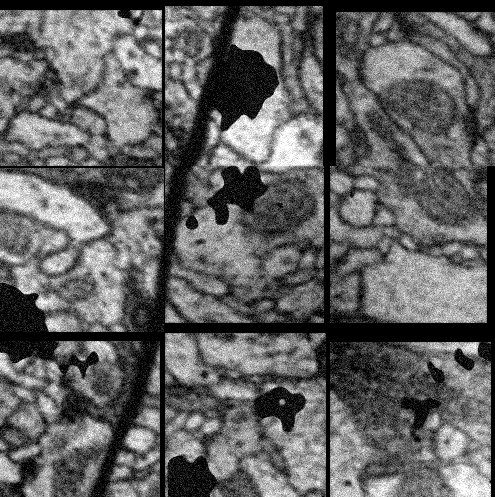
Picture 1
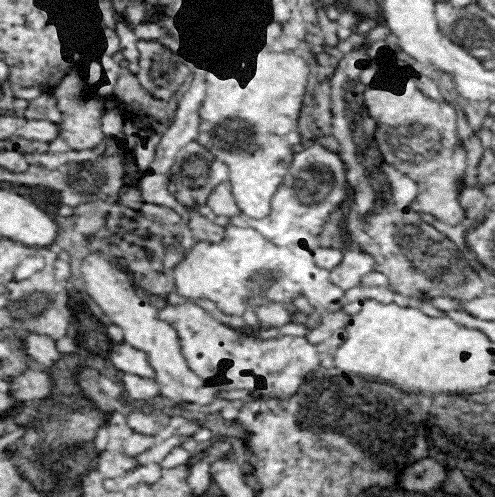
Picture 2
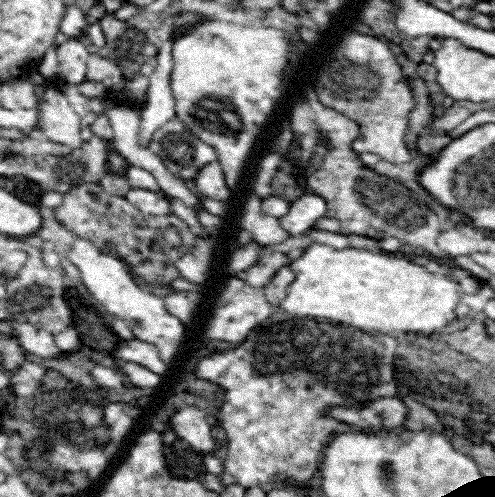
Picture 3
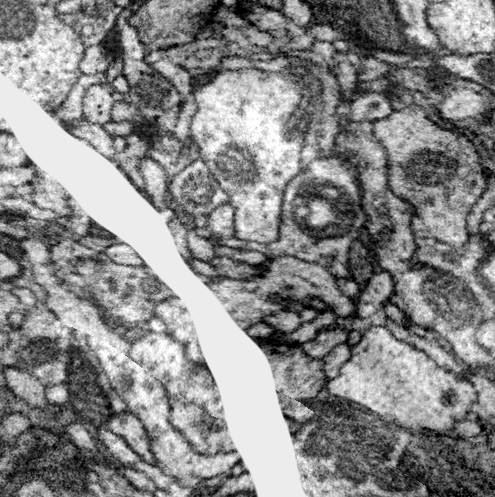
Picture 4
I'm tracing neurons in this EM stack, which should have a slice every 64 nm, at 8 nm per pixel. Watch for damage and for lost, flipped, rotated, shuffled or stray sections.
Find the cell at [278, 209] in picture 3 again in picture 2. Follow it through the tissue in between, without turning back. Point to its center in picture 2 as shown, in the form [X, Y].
[325, 257]

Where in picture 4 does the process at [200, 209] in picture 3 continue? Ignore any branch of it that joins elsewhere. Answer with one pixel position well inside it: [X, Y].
[233, 270]

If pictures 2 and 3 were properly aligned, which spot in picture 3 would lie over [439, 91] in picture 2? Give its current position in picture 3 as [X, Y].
[367, 25]

